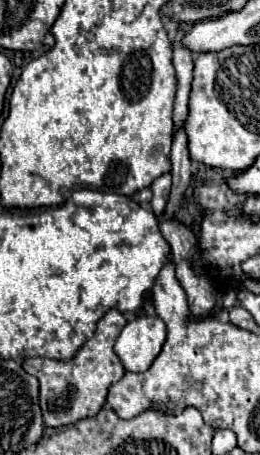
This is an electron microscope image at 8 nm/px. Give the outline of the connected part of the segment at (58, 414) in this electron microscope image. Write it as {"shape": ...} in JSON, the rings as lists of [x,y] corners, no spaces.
{"shape":[[[110,309],[96,327],[96,333],[92,339],[88,339],[80,351],[70,361],[46,361],[46,359],[26,359],[22,363],[24,371],[28,375],[34,375],[40,381],[40,407],[44,425],[48,427],[60,427],[60,425],[72,425],[78,419],[96,415],[104,401],[108,387],[122,379],[124,365],[120,357],[114,351],[114,343],[126,325],[126,315],[118,309]]]}

